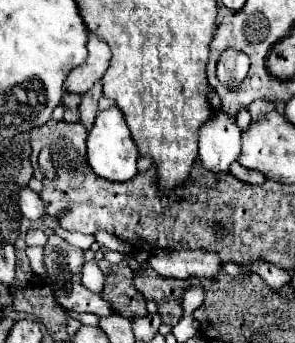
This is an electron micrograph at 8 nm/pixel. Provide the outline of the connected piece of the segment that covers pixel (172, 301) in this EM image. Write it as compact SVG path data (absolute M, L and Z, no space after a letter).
M143 263L141 269L135 271L133 283L147 301L157 301L163 323L167 323L167 325L179 323L179 319L183 317L181 295L185 291L185 287L189 287L193 283L193 279L181 281L181 279L163 277L149 263Z

